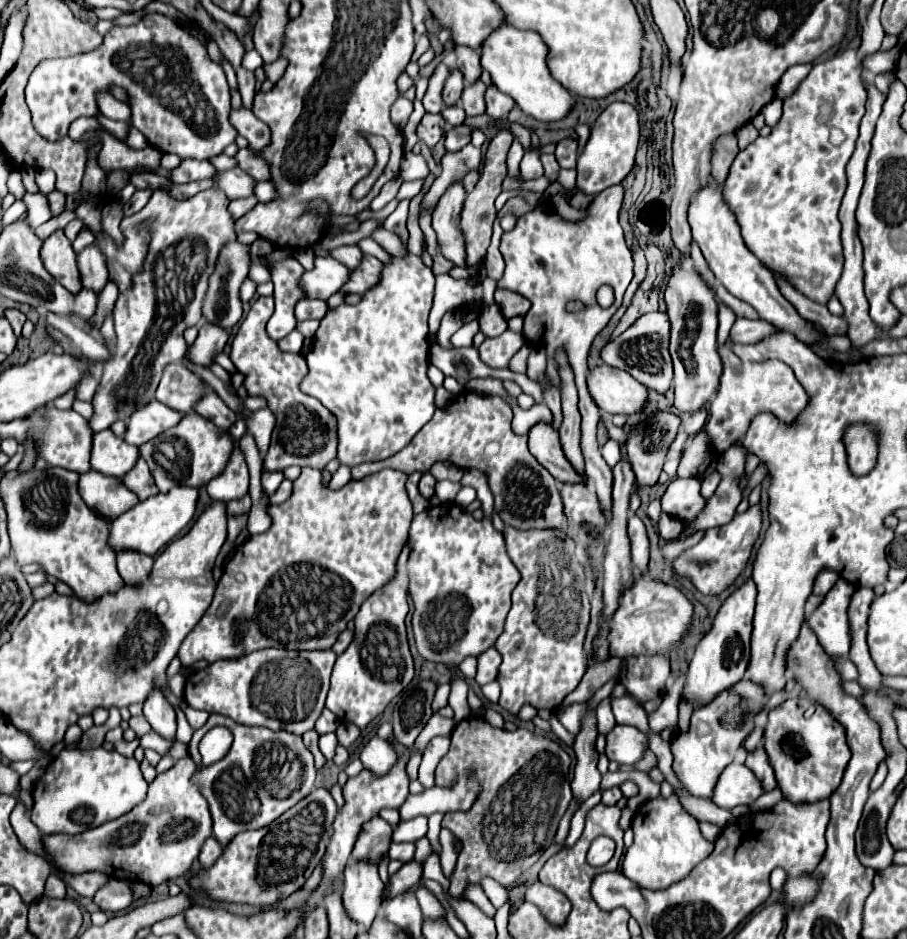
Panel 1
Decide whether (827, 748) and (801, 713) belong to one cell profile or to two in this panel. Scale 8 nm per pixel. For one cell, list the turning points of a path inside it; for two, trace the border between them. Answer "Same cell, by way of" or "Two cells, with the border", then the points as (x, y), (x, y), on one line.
Same cell, by way of (802, 722)

